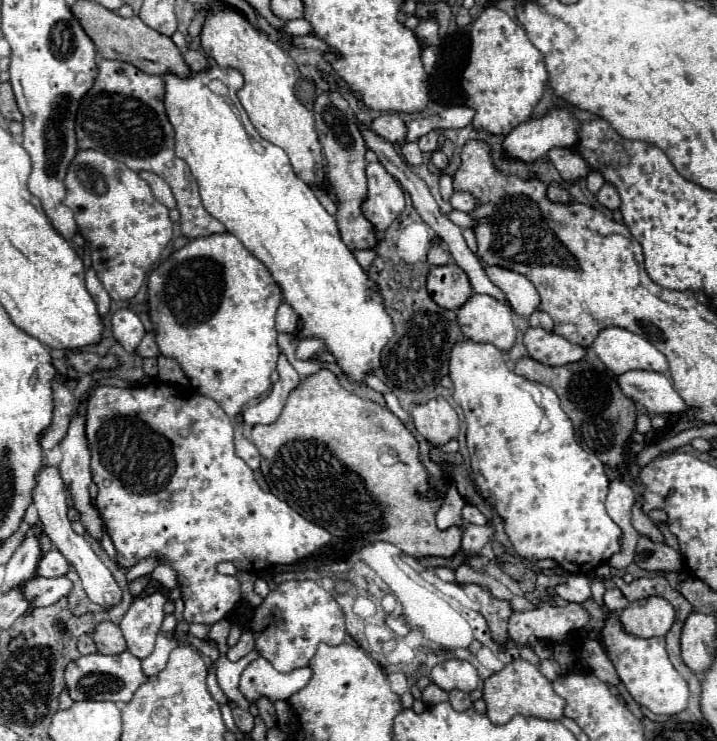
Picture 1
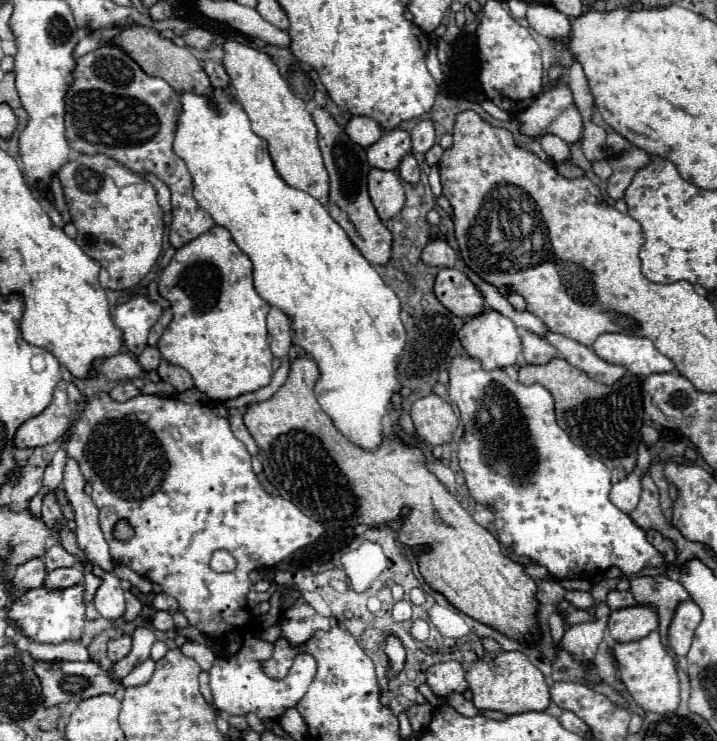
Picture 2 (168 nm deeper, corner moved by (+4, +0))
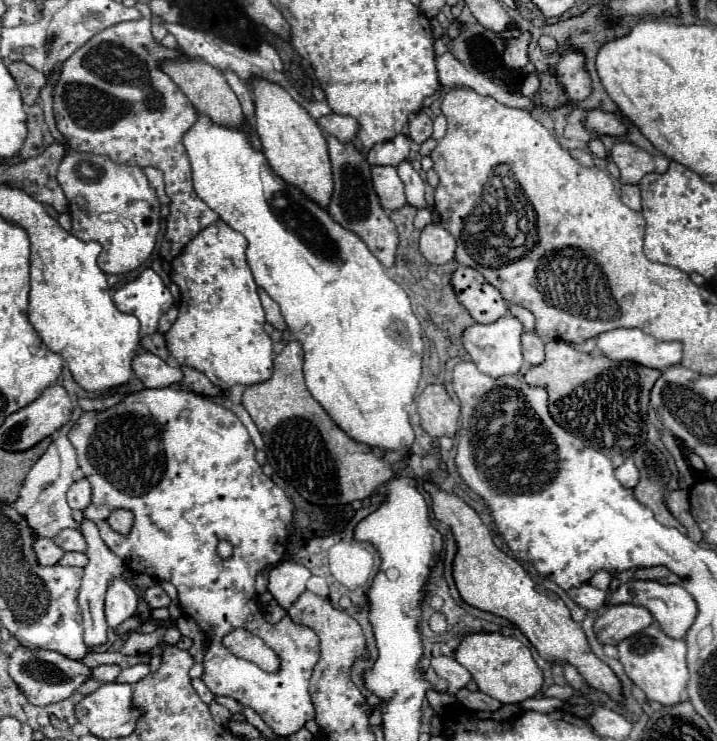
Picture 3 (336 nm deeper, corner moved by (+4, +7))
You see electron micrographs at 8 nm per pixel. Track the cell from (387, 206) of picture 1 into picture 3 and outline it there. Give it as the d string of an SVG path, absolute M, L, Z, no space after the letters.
M373 166L371 176L373 176L373 188L385 210L395 212L405 206L403 182L393 166Z

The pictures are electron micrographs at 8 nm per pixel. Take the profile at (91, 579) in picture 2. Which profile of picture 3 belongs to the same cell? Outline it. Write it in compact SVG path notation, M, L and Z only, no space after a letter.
M83 520L83 524L79 526L79 530L83 532L85 540L87 540L87 558L89 558L89 564L85 566L85 572L83 572L83 582L81 582L81 590L79 590L79 606L81 606L81 612L83 612L83 628L85 628L85 644L87 648L95 648L95 646L103 646L107 642L107 620L105 620L105 612L103 612L103 606L105 606L105 594L107 594L107 586L113 578L119 578L127 566L125 562L115 556L107 544L101 540L99 536L99 530L97 526L91 522L91 520Z

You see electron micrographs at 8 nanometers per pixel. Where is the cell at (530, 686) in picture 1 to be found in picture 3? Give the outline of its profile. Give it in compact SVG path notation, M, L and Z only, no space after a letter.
M501 632L465 634L453 658L471 672L481 692L485 692L487 696L493 696L495 700L501 700L501 704L523 702L541 692L543 672L535 664L531 650L513 636L503 636Z

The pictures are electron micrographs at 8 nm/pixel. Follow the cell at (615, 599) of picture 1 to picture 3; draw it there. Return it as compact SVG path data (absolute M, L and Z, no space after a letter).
M631 580L621 584L611 598L611 604L637 604L647 608L653 618L659 622L661 630L669 636L669 638L683 638L687 634L687 630L691 628L695 616L697 616L697 604L693 600L693 596L679 584L661 584L655 580Z

